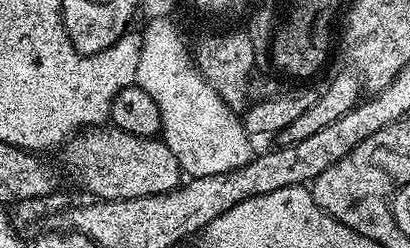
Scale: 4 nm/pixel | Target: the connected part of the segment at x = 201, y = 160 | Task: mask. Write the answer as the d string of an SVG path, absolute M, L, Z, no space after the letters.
M153 19L143 27L141 40L143 53L139 53L136 86L142 87L159 107L160 138L175 153L182 172L189 177L207 177L247 165L255 155L254 140L238 112L205 82L180 29L169 19Z

